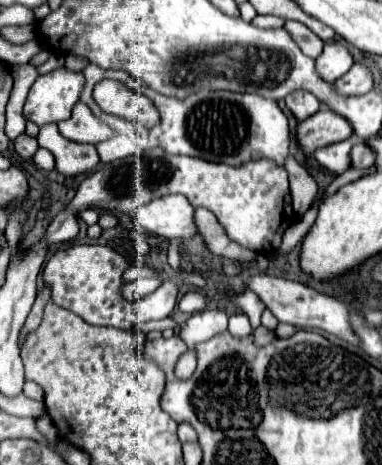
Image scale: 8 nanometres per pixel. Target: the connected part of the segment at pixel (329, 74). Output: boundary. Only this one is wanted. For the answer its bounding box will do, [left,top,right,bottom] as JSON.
[317,40,355,80]

